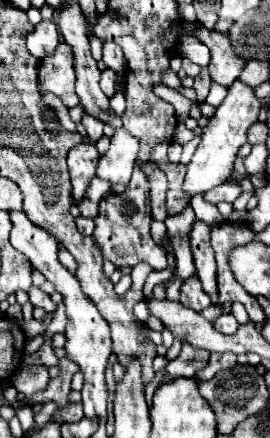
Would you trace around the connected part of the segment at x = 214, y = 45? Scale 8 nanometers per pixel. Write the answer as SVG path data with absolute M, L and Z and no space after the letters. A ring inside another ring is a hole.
M196 27L194 35L202 39L202 43L208 45L210 49L211 58L208 67L212 80L228 87L246 65L244 57L234 51L230 35L208 31L204 27Z

